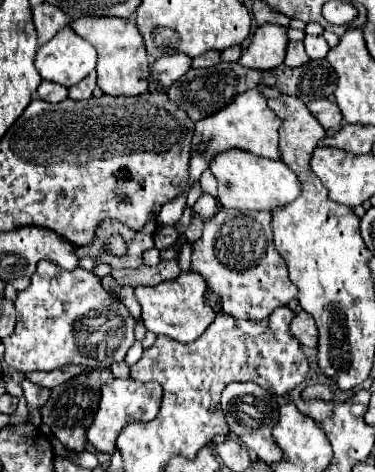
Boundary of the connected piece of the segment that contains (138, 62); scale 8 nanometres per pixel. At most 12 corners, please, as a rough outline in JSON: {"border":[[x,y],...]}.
{"border":[[83,17],[69,27],[97,49],[105,95],[147,93],[135,21]]}

